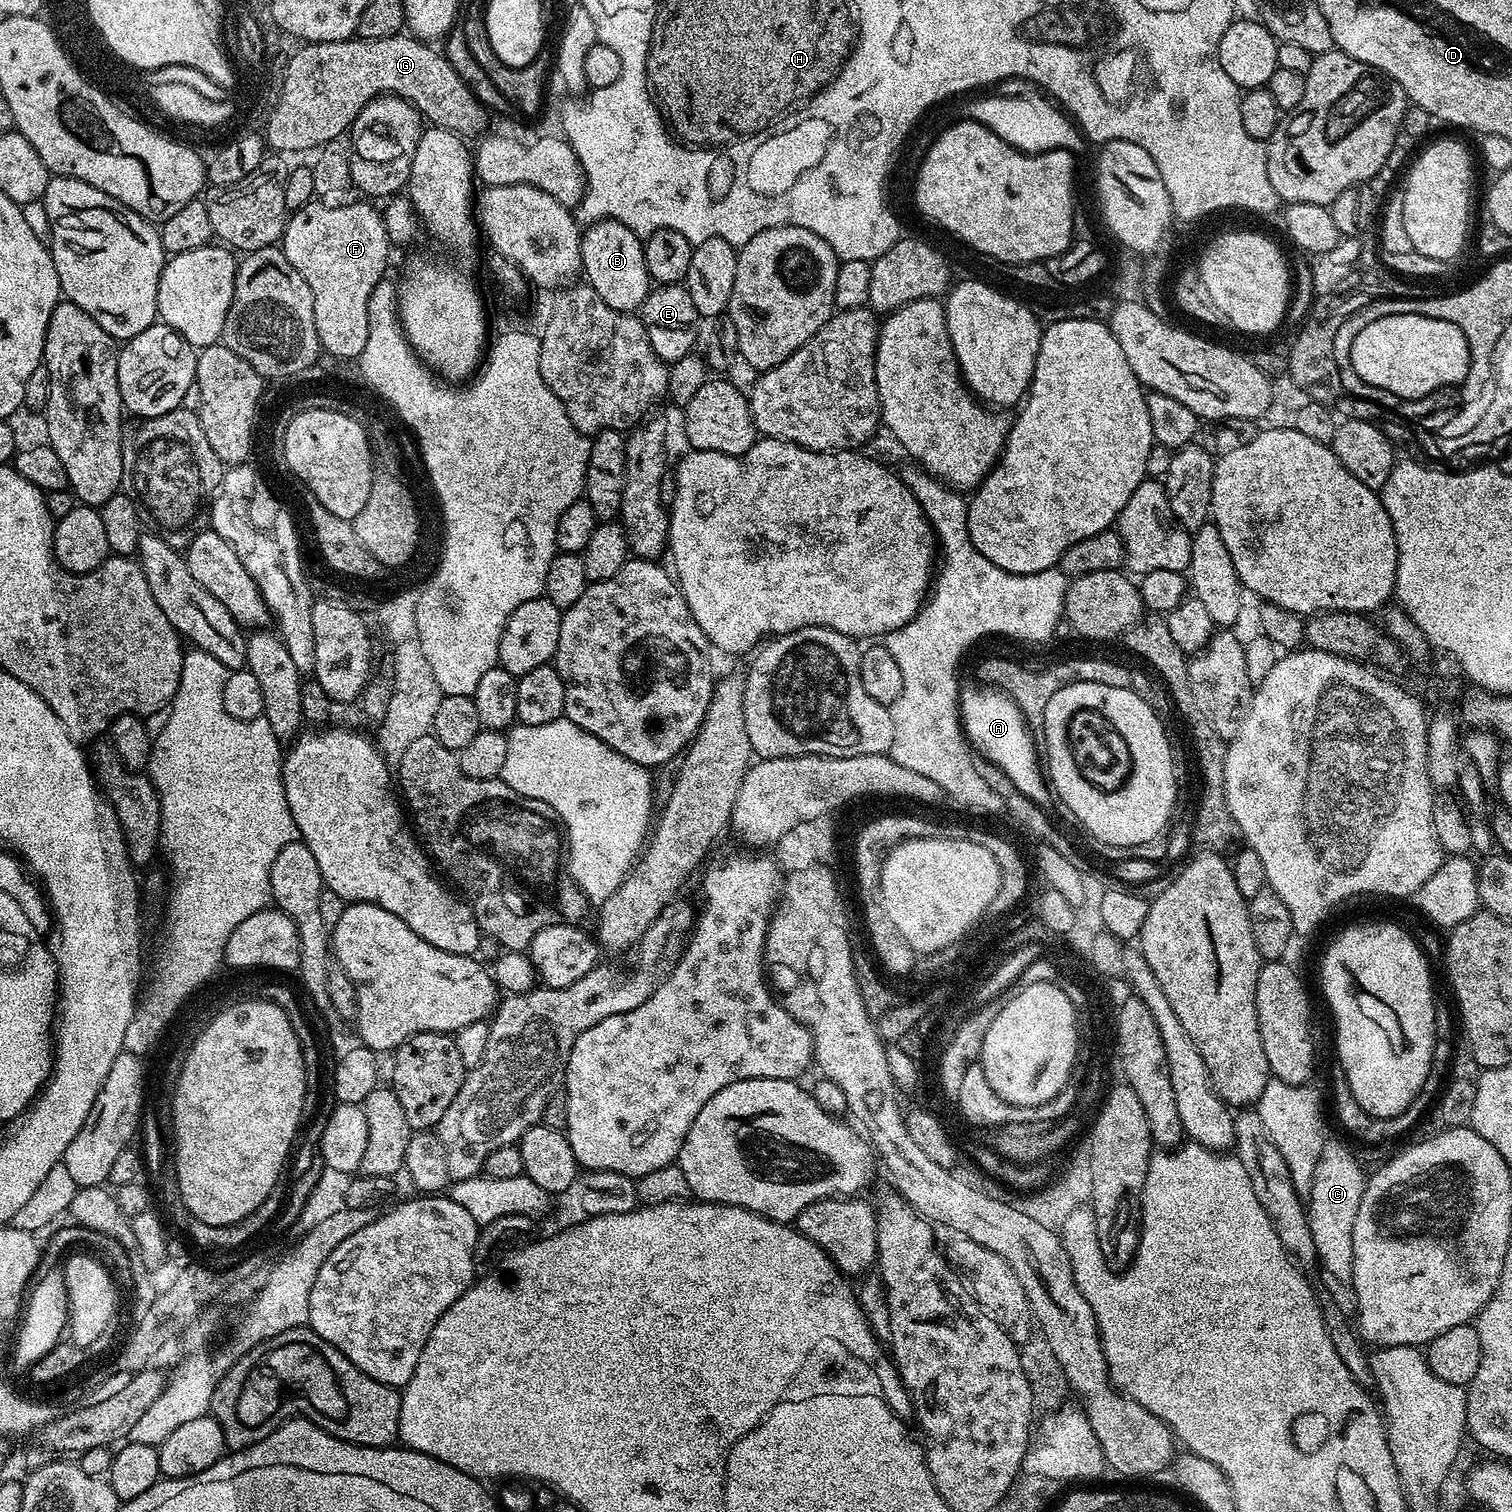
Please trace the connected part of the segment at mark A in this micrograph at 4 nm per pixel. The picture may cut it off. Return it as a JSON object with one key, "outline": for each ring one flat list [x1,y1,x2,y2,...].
{"outline":[[979,682,973,685,973,688,959,689,958,703,962,727,975,751,998,765,1016,790,1026,798,1032,799,1038,805,1047,805,1050,788,1046,783,1041,761,1037,757,1036,747,1032,744,1032,735,1028,733,1024,715,1018,710,1016,703,999,688]]}

